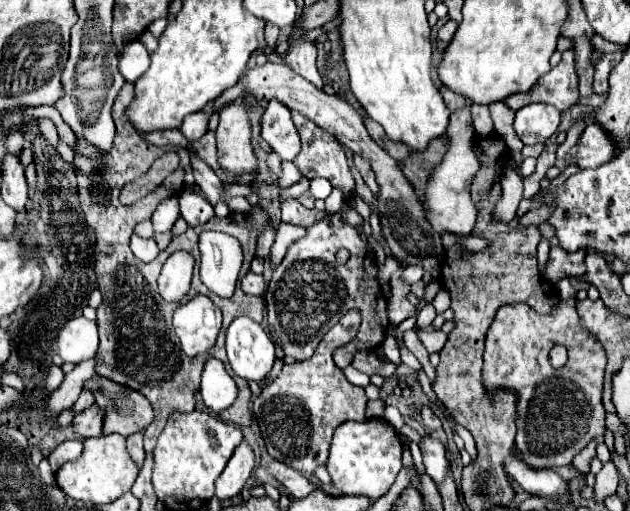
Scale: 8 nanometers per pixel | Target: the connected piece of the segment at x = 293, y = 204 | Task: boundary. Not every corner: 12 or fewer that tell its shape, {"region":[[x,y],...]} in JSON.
{"region":[[298,200],[280,202],[282,220],[308,228],[328,212],[308,210]]}

